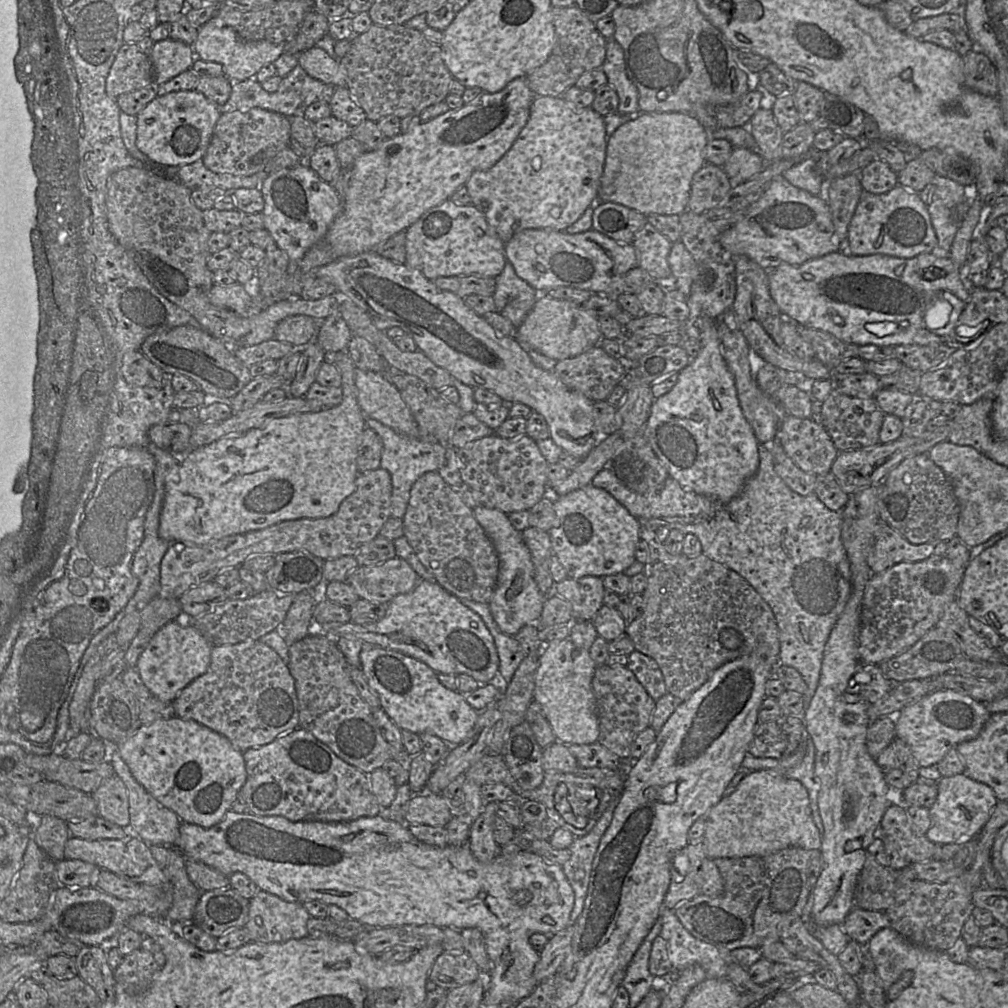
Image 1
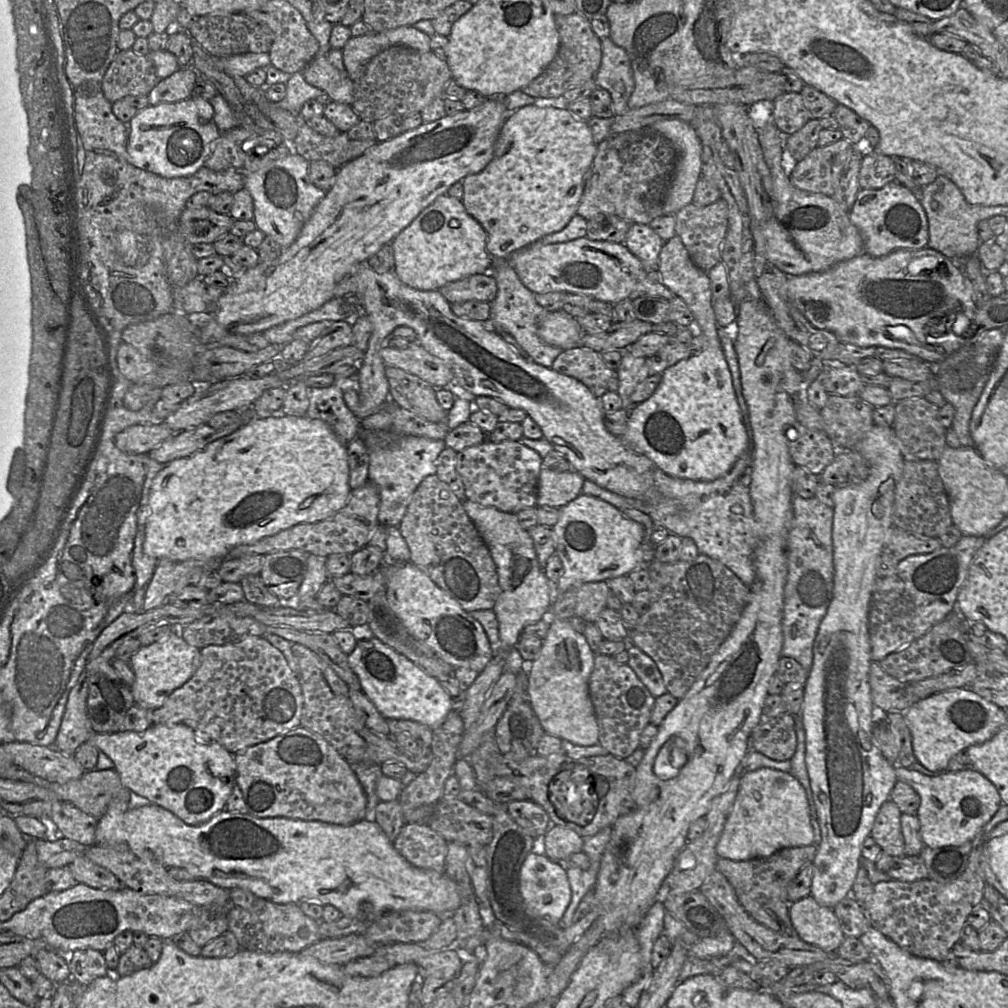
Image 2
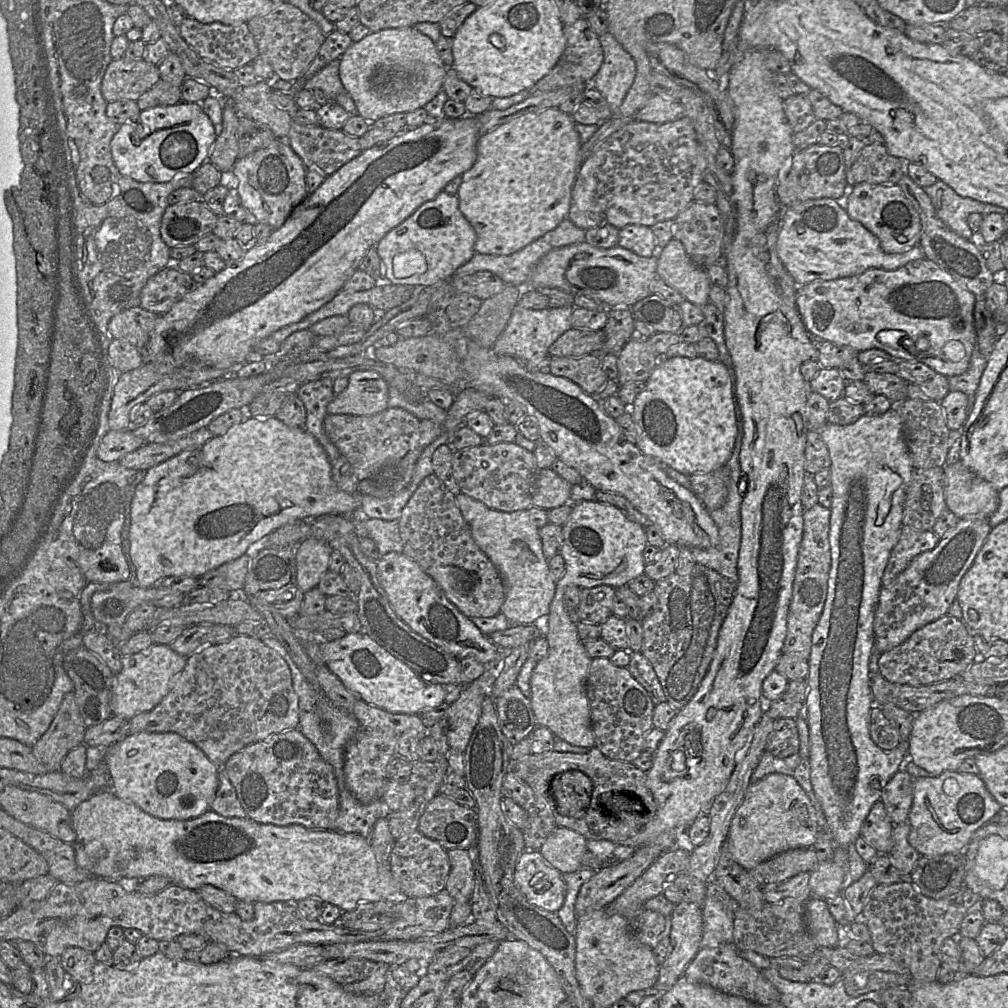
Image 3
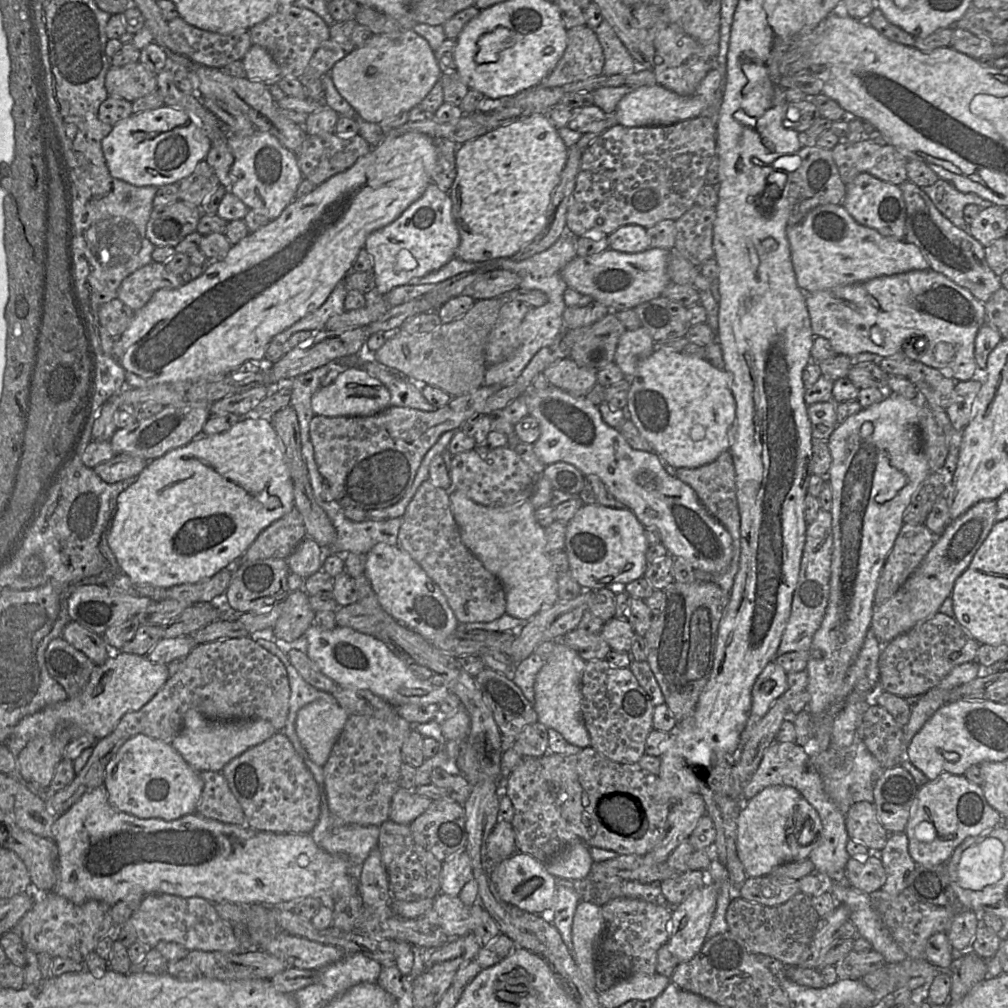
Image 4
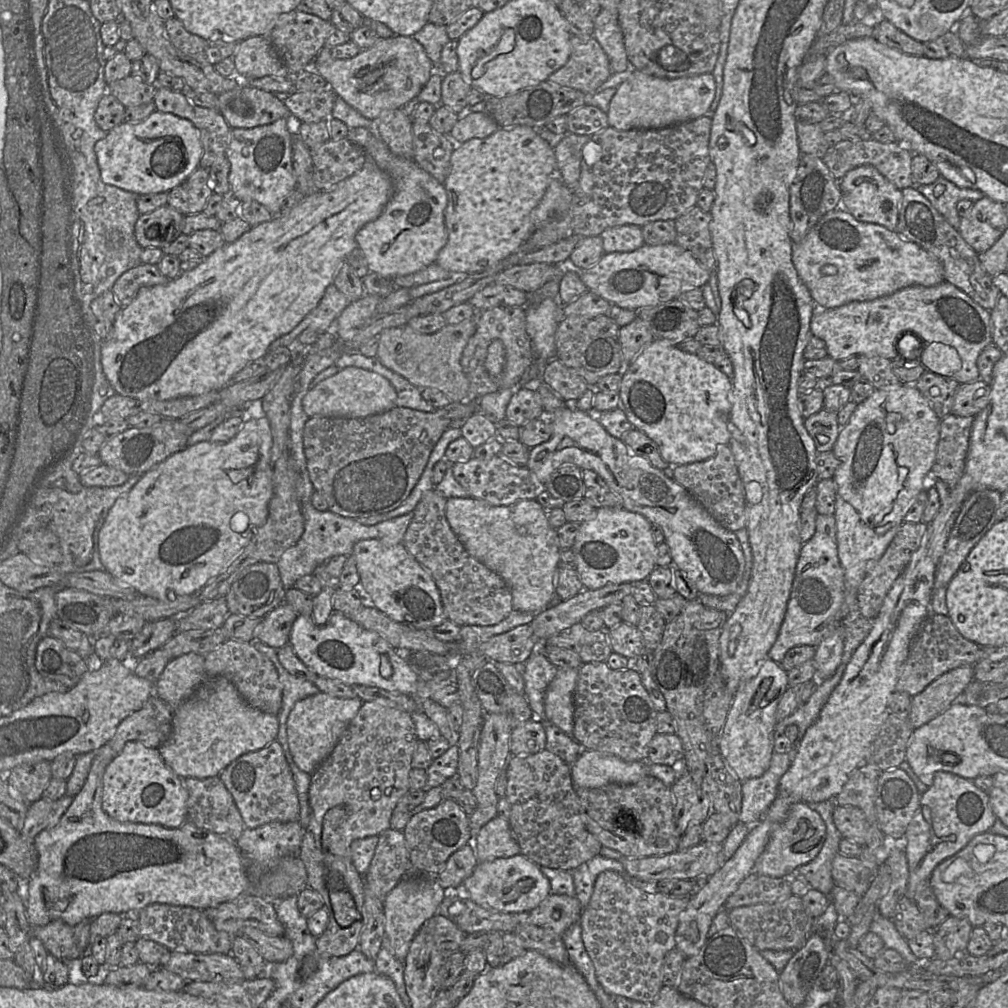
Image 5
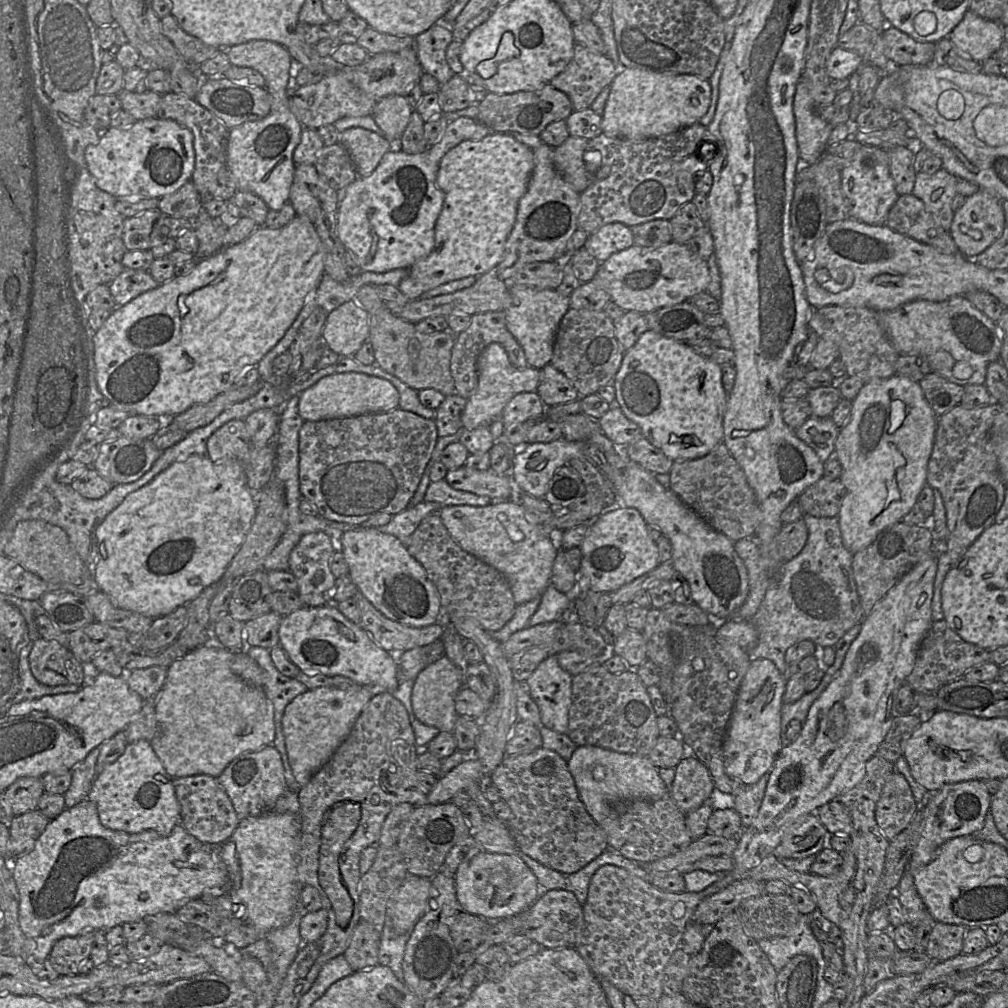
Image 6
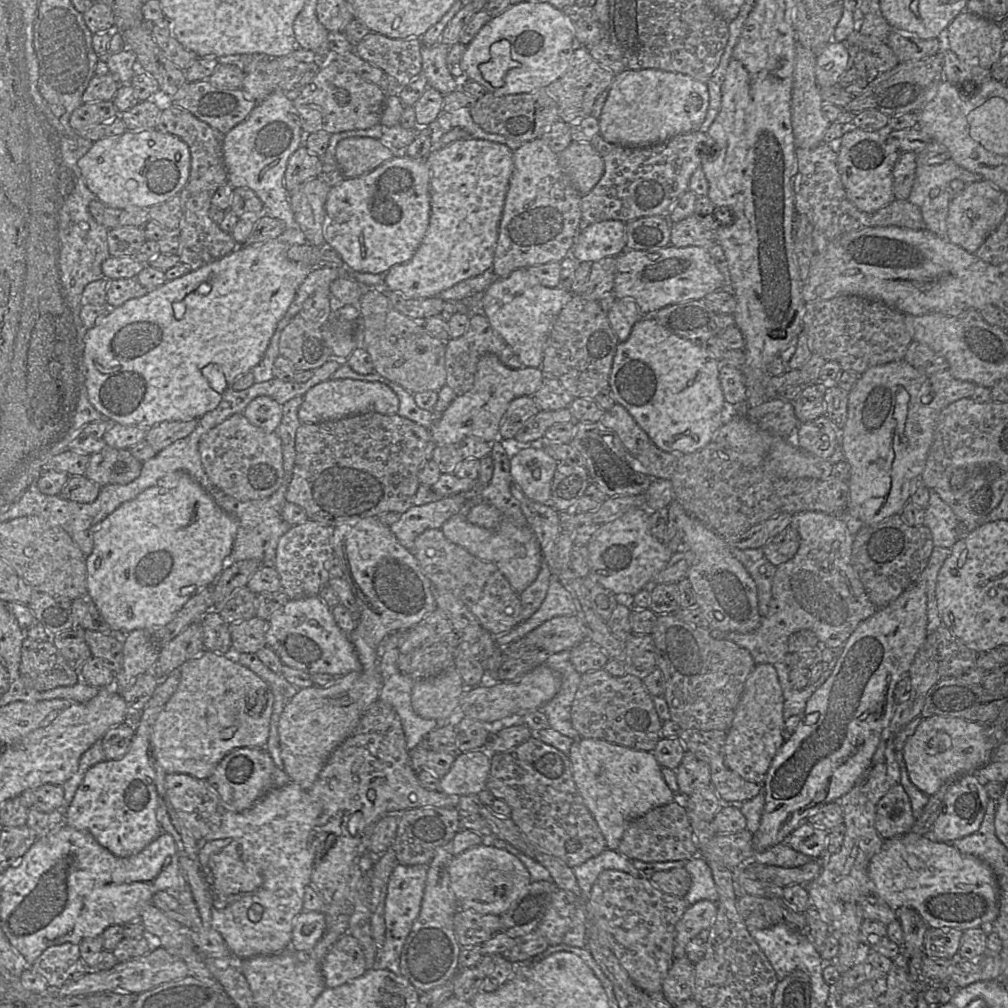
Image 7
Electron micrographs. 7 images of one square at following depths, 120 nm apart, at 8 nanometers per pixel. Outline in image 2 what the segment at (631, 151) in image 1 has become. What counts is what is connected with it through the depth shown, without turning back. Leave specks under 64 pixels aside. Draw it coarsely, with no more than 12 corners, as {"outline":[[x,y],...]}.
{"outline":[[656,121],[677,163],[663,203],[675,215],[692,203],[702,176],[701,141],[689,123]]}

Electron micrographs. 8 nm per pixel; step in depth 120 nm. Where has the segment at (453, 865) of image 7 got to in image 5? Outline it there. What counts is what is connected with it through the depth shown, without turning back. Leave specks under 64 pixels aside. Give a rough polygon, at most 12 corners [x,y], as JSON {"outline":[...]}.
{"outline":[[521,853],[478,863],[461,891],[479,906],[522,913],[550,882]]}

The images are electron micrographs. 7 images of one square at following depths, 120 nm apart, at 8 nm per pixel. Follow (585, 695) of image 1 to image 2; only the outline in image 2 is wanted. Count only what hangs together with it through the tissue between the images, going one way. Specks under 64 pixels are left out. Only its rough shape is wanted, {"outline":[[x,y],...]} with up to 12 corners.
{"outline":[[569,619],[551,621],[528,666],[544,731],[599,743],[595,653]]}

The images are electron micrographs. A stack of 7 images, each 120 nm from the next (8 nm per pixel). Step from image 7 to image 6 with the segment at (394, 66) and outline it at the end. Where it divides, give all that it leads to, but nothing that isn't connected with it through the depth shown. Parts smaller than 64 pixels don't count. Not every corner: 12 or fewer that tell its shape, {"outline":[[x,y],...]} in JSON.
{"outline":[[367,27],[357,45],[369,55],[415,49],[415,37]]}

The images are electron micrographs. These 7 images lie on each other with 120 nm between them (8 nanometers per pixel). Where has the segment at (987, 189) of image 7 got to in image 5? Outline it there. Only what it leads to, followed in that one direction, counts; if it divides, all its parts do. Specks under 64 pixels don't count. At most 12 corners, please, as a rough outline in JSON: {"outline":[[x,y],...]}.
{"outline":[[984,196],[958,231],[980,254],[1006,228],[1004,204]]}

